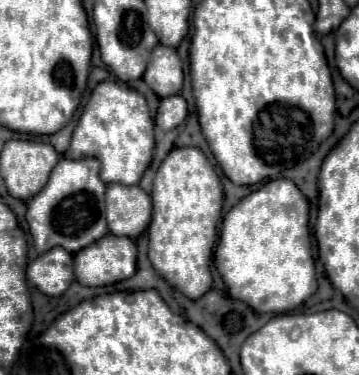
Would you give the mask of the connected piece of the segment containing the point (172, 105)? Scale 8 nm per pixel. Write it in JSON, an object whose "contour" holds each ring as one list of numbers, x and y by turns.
{"contour":[[181,95,175,97,163,97,159,101,159,109,155,115,155,125,163,131,169,131,177,125,181,125,187,117,187,103]]}

